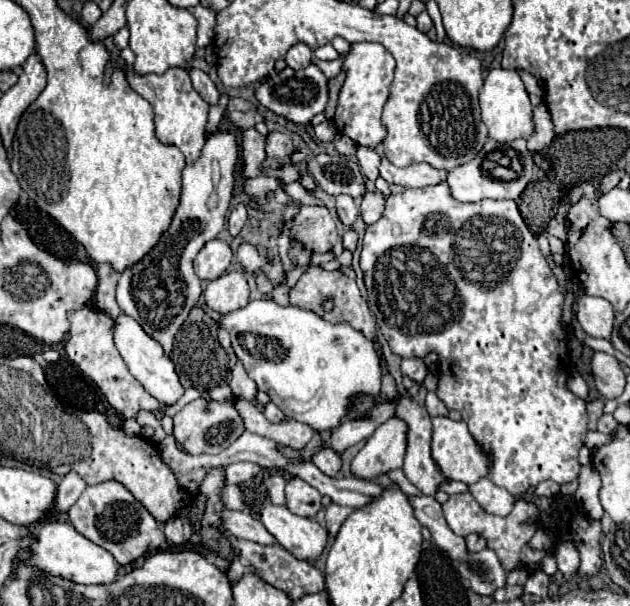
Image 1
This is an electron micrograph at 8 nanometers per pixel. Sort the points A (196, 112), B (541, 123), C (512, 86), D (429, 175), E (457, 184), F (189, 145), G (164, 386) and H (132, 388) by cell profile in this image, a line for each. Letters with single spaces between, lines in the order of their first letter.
A F
B
C
D
E
G
H

